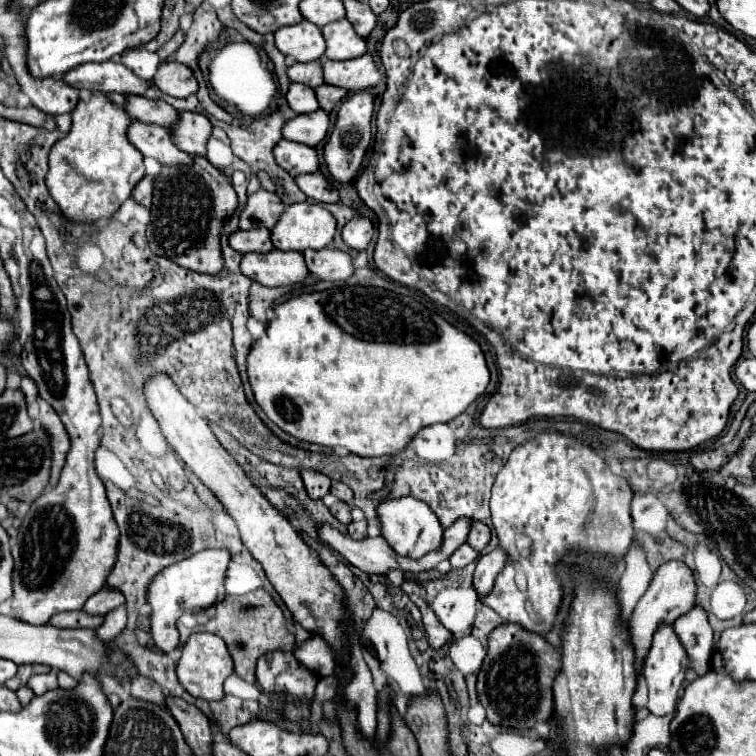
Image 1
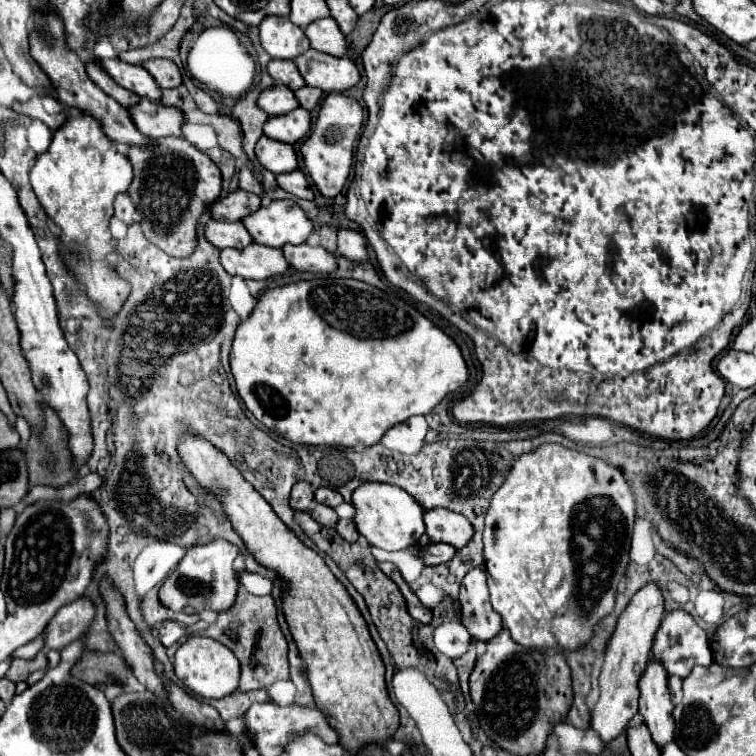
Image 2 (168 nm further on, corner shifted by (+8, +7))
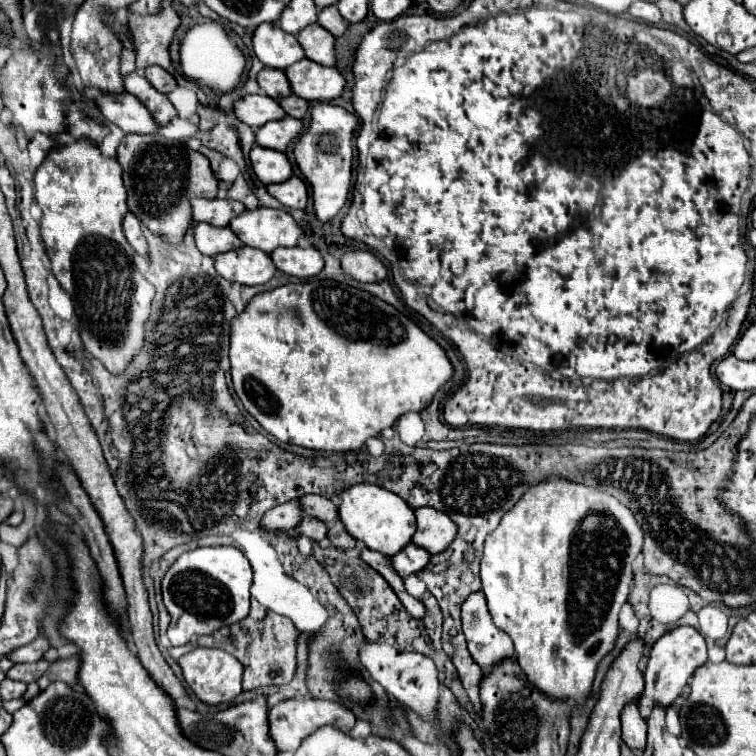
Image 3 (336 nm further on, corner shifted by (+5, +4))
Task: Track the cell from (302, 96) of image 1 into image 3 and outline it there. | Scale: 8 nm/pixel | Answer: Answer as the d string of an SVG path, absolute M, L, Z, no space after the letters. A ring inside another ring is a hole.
M252 94L238 98L234 102L234 112L242 122L252 128L260 128L270 120L280 120L286 116L282 106L278 106L278 100L270 98L268 94Z

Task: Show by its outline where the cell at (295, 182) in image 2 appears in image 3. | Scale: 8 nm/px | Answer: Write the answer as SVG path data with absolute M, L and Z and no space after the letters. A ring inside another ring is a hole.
M292 176L292 178L288 178L286 182L278 182L278 184L268 184L266 186L268 188L268 192L276 198L276 200L280 200L284 206L288 206L288 208L306 208L306 204L308 204L308 190L306 190L306 184L300 180L300 178L296 178L296 176Z

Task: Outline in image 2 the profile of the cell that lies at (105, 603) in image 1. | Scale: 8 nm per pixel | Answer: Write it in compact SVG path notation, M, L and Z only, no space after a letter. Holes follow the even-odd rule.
M85 597L61 607L49 621L47 629L43 631L45 649L61 649L79 639L81 633L89 627L93 611L95 611L93 603Z

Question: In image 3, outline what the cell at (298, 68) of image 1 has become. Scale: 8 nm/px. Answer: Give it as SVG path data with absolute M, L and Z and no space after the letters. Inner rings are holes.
M264 68L258 74L258 84L260 88L272 96L272 98L284 98L290 96L290 82L286 82L286 74L284 70L276 70L276 68Z

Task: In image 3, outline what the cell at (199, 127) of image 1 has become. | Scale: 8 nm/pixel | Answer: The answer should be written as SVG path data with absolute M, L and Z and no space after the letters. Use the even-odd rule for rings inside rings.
M98 94L96 102L102 110L102 116L106 122L116 124L124 132L136 132L136 134L154 134L160 132L158 122L154 122L154 116L148 112L138 98L132 94L120 94L120 96L108 96Z

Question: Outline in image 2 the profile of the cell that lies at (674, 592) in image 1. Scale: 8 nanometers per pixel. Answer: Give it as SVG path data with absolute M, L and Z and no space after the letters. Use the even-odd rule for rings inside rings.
M655 583L645 585L641 591L635 593L629 607L621 613L619 623L615 627L615 633L605 649L605 659L599 675L599 701L591 709L591 723L589 727L601 737L603 743L613 741L633 719L637 713L637 701L639 701L639 679L643 671L647 669L651 643L655 637L655 631L659 629L659 623L665 615L663 609L663 597L661 589Z

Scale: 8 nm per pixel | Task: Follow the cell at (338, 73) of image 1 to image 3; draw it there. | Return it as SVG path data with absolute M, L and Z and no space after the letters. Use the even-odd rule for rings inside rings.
M302 58L294 66L286 68L286 76L294 94L310 102L330 102L338 98L346 86L346 78L338 68L318 66L310 58Z

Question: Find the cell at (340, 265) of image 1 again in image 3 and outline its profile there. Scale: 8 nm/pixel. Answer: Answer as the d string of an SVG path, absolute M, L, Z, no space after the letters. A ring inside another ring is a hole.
M278 248L270 254L276 268L296 278L316 276L324 268L324 258L316 248Z

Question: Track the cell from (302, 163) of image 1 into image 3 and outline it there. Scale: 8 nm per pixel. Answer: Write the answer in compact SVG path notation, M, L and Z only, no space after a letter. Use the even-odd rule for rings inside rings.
M254 146L250 152L250 162L256 176L264 184L284 182L286 178L292 176L292 164L284 152L276 152L264 146Z

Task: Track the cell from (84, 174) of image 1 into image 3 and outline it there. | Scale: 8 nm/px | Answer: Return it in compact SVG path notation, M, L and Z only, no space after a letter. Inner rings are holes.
M82 138L66 146L54 146L46 160L38 166L34 182L36 200L44 212L40 220L42 240L48 248L54 248L50 258L52 274L74 300L80 320L78 328L86 350L102 360L112 374L118 374L144 344L144 322L150 316L150 302L154 298L154 288L136 270L132 258L134 250L128 246L122 232L122 216L128 212L128 194L122 182L122 168L118 166L116 158L104 156L94 142Z

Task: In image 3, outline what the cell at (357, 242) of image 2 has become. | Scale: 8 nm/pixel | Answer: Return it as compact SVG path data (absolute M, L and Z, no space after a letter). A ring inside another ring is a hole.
M350 250L342 256L342 270L358 282L386 280L386 266L370 250Z

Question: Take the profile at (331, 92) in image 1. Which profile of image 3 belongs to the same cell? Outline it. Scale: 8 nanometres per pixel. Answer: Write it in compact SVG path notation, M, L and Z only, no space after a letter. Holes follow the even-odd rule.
M296 94L286 96L286 98L280 98L278 102L286 110L286 114L292 116L292 118L304 118L304 114L306 114L306 110L310 106L310 102L306 102L304 98L298 98Z

